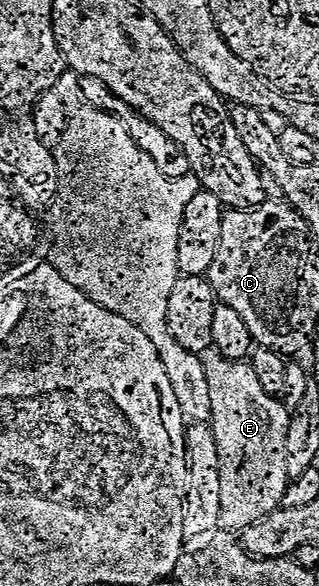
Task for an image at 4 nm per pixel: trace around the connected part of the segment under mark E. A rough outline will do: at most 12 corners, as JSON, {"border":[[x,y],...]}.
{"border":[[200,354],[222,475],[220,524],[284,504],[290,411],[248,361]]}

